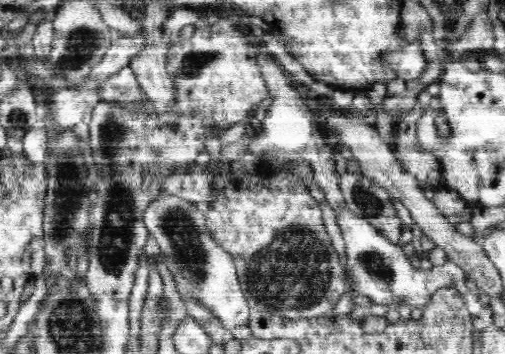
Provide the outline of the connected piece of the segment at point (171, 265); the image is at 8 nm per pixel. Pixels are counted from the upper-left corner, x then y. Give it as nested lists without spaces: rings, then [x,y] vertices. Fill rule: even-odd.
[[[163,194],[148,205],[144,223],[164,255],[163,262],[171,272],[180,296],[199,300],[230,331],[247,324],[251,308],[239,282],[236,265],[232,262],[233,257],[213,241],[205,223],[203,206],[176,195]]]

